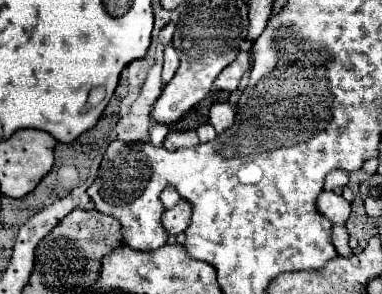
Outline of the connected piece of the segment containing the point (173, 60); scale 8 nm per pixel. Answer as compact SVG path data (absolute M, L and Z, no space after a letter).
M167 45L167 47L165 47L163 73L161 73L161 79L163 79L165 85L171 81L171 77L173 77L175 71L177 71L177 67L179 67L179 55L177 55L177 51L173 49L173 45Z

